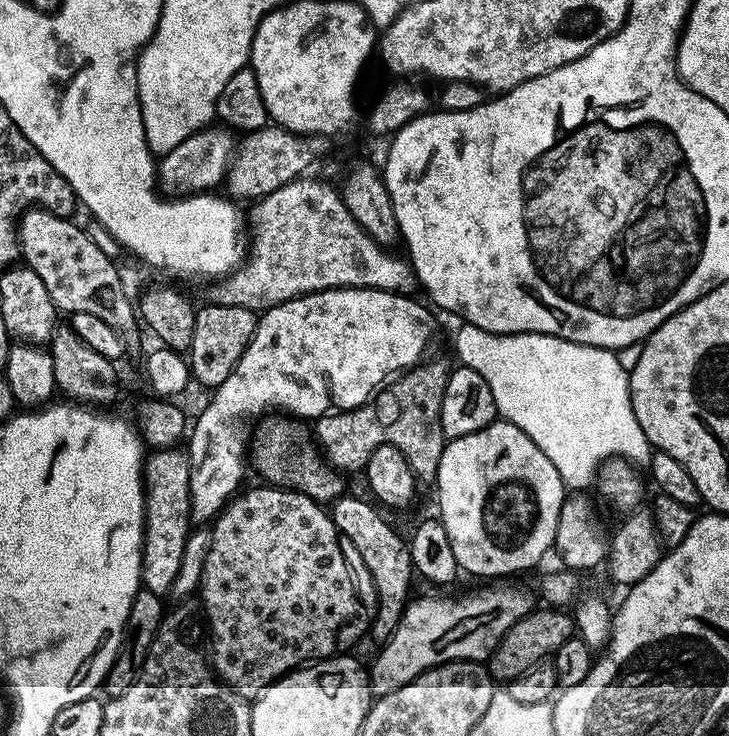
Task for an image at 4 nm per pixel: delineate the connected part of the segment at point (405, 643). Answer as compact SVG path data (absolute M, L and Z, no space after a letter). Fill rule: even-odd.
M488 582L485 588L477 592L468 592L465 596L436 596L431 600L424 596L421 600L413 599L407 605L389 640L383 641L380 653L376 661L370 667L370 687L376 696L390 694L390 690L398 690L398 686L409 684L415 676L421 676L423 672L438 664L447 664L458 660L470 660L473 662L487 661L492 655L504 635L512 629L516 623L533 611L532 596L520 584L508 584L512 582Z

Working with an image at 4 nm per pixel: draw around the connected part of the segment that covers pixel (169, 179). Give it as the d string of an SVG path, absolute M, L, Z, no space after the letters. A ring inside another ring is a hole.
M225 126L199 128L190 138L178 142L174 150L163 153L158 160L158 188L172 198L204 194L216 190L225 181L232 166L232 153L238 140L232 129Z

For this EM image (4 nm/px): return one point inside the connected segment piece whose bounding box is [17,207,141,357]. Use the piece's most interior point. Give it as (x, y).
(81, 278)

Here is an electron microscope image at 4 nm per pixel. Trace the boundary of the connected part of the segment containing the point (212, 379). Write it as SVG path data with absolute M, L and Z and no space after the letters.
M215 302L200 304L194 318L194 342L188 348L186 359L190 365L190 376L193 381L205 384L208 390L215 390L234 370L238 358L252 341L256 333L257 313L242 306L226 306Z

